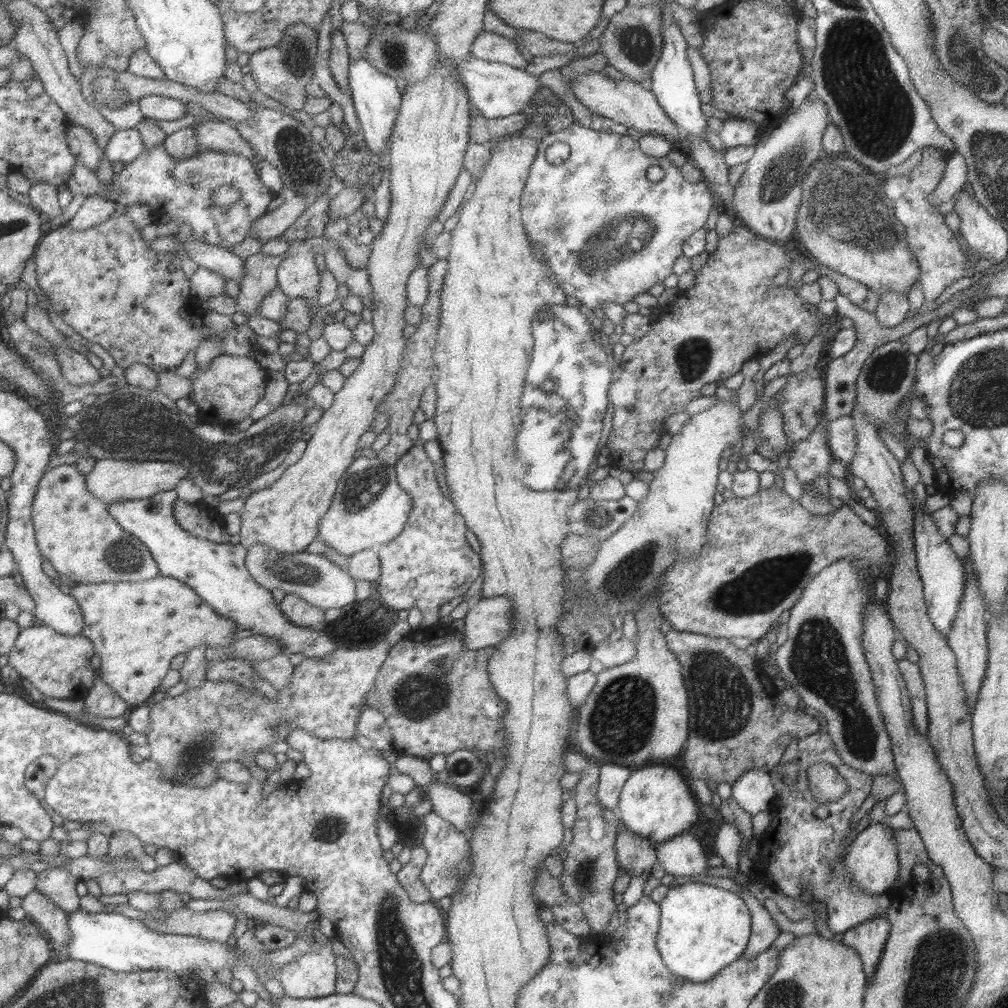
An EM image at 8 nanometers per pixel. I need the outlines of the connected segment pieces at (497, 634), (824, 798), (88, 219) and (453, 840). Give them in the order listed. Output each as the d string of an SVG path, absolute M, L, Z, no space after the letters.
M506 596L475 599L463 617L464 649L477 650L501 642L512 629L511 611Z
M823 761L811 763L807 767L806 779L808 780L808 789L812 794L812 798L817 803L836 802L838 799L841 799L848 787L846 776L840 774L832 764Z
M88 196L84 200L84 205L70 220L71 230L87 230L93 226L101 226L105 220L109 220L113 214L119 212L115 202L105 200L99 196Z
M432 811L419 819L421 825L418 843L426 850L426 861L420 870L420 879L432 901L436 901L454 893L462 885L464 876L470 873L468 837Z

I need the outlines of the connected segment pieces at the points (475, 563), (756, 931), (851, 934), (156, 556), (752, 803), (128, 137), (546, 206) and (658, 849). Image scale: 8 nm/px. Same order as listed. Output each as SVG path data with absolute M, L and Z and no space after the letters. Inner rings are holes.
M411 445L392 468L399 488L410 496L410 509L401 532L391 542L376 547L380 573L375 590L378 592L377 597L395 612L418 608L422 614L419 628L424 628L437 624L441 619L438 617L439 606L443 602L449 602L451 598L462 596L471 586L471 582L482 573L482 568L479 555L471 549L465 539L466 526L463 517L455 510L450 499L439 491L439 484L435 481L434 466L425 455L423 445Z
M739 891L738 895L745 901L751 915L750 937L742 956L753 958L769 948L775 937L780 933L769 910L760 904L753 895L747 891Z
M886 913L862 920L859 924L842 932L842 943L853 948L861 959L867 982L877 966L878 958L883 952L885 939L889 934L890 922Z
M175 489L163 490L163 492L156 492L151 497L142 499L119 499L118 501L113 501L108 504L108 509L113 518L116 518L117 522L120 522L125 530L128 530L144 542L144 546L149 549L153 560L159 567L161 575L176 578L179 582L184 582L192 587L210 607L213 607L218 616L221 615L231 619L234 622L234 626L237 625L239 630L249 629L253 634L278 640L282 644L283 653L285 654L300 652L303 656L312 659L327 656L333 649L337 648L333 644L331 637L326 632L323 632L322 629L316 631L309 626L301 628L300 626L293 626L286 620L278 605L275 605L273 599L271 599L270 591L255 584L249 576L244 565L246 548L240 542L217 544L216 542L197 538L196 535L189 534L188 531L182 529L174 514L174 505L178 497L179 495Z
M759 769L743 771L730 787L732 800L751 816L770 810L776 799L769 772Z
M137 127L118 130L106 146L106 156L111 162L130 163L145 151L144 138Z
M577 122L571 123L559 132L554 132L553 134L544 133L542 141L537 145L536 158L531 163L520 202L523 231L525 231L527 239L533 243L533 249L537 251L537 255L543 259L545 265L549 266L549 271L553 273L556 285L563 291L565 296L573 297L579 304L585 304L589 309L599 308L601 303L606 302L622 305L624 302L635 300L637 296L647 293L647 290L654 284L662 283L665 277L672 274L675 259L682 255L683 240L687 236L691 236L695 230L702 228L711 209L717 207L712 192L709 191L709 187L702 179L697 180L695 184L693 180L691 182L683 180L677 166L674 166L673 163L671 164L665 157L647 156L644 152L641 152L638 142L633 141L628 134L619 135L598 131L597 129L593 130L583 127ZM553 142L564 142L570 148L568 158L558 165L545 161L545 148L553 144ZM649 166L659 166L663 169L664 175L659 182L651 183L645 178L645 170Z
M687 829L663 842L653 844L652 850L661 868L673 877L701 874L708 868L707 851L693 834L687 832Z

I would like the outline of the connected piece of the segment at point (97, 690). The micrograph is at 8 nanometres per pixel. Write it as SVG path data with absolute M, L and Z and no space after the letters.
M97 675L95 686L84 700L85 710L96 717L119 718L129 714L130 706L119 697L119 694Z

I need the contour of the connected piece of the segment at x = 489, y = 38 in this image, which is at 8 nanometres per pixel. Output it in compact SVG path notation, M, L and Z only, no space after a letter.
M484 30L470 44L470 56L473 58L524 69L527 62L520 51L519 44L513 40Z

